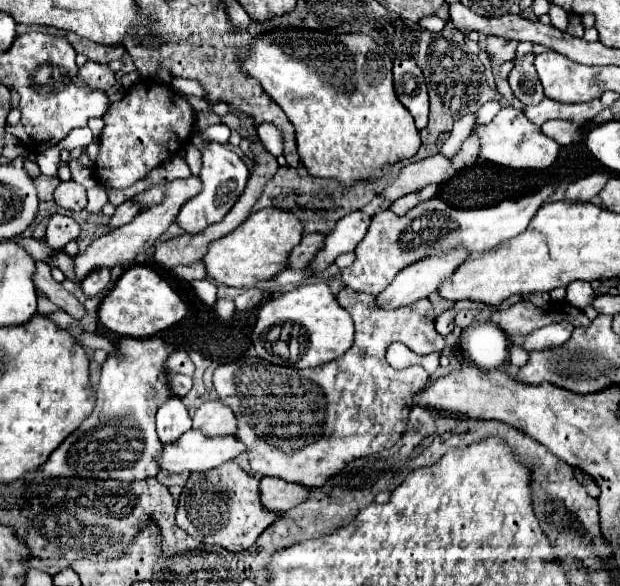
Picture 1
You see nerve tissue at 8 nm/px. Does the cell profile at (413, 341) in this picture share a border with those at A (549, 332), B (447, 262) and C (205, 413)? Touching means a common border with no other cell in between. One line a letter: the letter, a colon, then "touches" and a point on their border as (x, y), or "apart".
A: apart
B: touches (400, 305)
C: touches (231, 409)

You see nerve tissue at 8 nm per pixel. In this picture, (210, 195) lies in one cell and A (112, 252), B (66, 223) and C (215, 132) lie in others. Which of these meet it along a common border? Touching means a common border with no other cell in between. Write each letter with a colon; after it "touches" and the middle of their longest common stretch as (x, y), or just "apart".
A: touches (190, 198)
B: apart
C: touches (212, 140)

